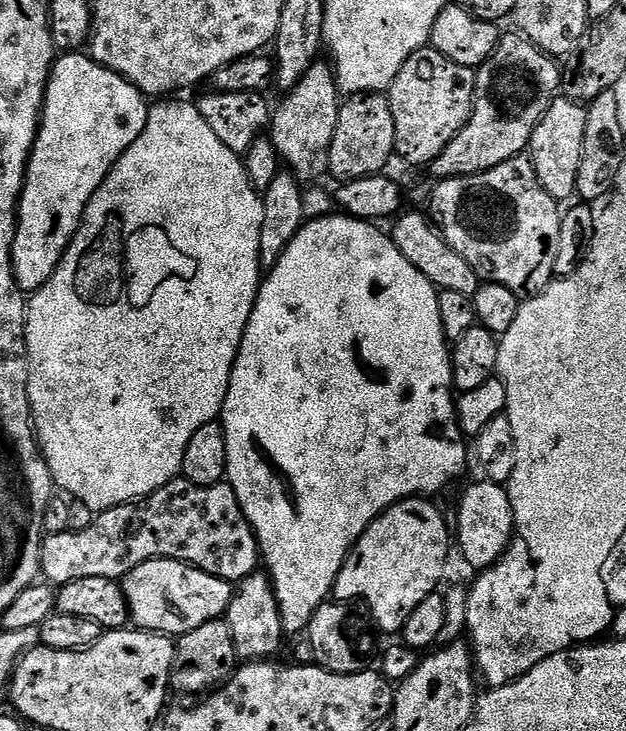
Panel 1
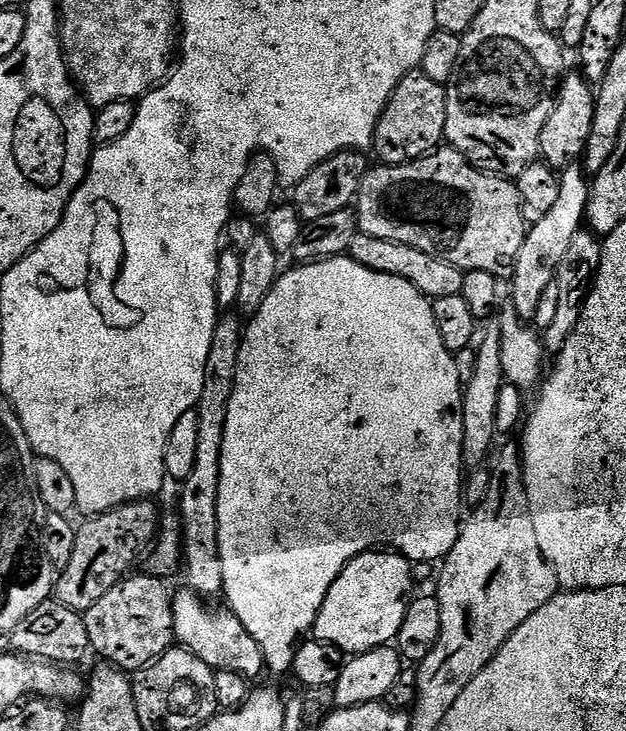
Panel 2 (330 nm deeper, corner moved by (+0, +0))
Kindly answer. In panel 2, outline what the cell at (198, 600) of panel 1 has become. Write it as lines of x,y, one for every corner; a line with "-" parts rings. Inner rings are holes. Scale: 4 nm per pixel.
191,590
177,591
172,598
174,610
175,643
181,648
189,648
195,656
202,658
206,666
216,672
236,672
239,676
265,675
264,655
254,642
250,630
238,622
238,618
227,607
211,608
209,601

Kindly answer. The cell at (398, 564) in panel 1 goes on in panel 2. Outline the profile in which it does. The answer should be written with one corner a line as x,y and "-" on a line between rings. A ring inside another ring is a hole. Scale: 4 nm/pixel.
373,550
354,558
342,570
342,574
338,574
334,586
330,586
326,594
326,602
322,602
322,610
318,614
314,629
315,639
338,646
346,654
363,653
391,645
402,630
402,622
406,618
410,603
408,591
412,588
412,568
413,561
395,550

